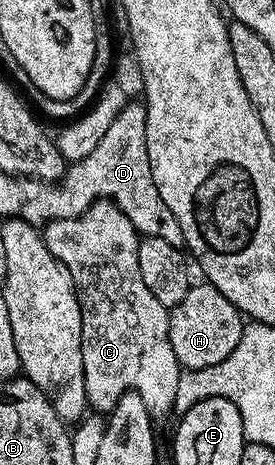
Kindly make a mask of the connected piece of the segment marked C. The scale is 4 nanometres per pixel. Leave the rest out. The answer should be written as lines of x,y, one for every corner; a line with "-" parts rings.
94,201
78,217
47,221
44,236
48,251
56,255
74,280
74,290
82,312
82,354
84,355
84,387
86,400
91,410
103,415
109,414
114,404
128,392
136,392
150,409
155,418
168,414
178,398
178,384
183,375
172,351
170,342
170,314
167,309
148,291
144,278
140,275
138,228
120,211
115,201

